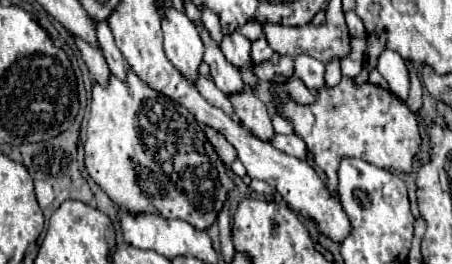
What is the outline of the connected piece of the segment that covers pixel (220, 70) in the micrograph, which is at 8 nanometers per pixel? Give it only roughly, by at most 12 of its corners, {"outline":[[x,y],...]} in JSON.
{"outline":[[199,20],[195,28],[205,46],[203,62],[225,94],[245,88],[239,68],[231,66]]}

